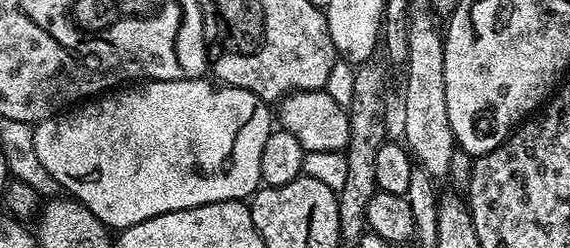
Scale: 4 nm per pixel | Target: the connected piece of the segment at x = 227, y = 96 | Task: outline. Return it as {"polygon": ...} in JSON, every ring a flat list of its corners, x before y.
{"polygon":[[197,77,183,81,143,80,141,83,134,83,129,87,118,87,113,91,95,96,93,99,87,99,56,114,55,117,37,122,33,126,33,130,36,156,40,159,40,163,44,163,48,175,52,175,52,179,59,187,63,190,67,189,65,192,73,200,87,208,108,230,121,231,136,223,144,223,156,215,164,215,172,211,184,211,208,203,240,201,257,193,262,185,260,155,264,151,264,143,268,143,268,135,272,131,272,109,267,102,260,100,256,95,252,95,252,91,244,91,240,87,215,83,210,79]]}

